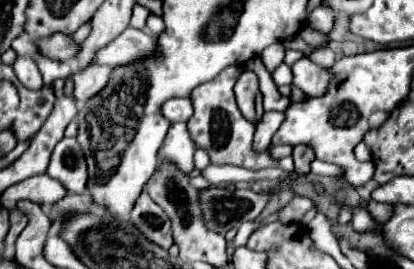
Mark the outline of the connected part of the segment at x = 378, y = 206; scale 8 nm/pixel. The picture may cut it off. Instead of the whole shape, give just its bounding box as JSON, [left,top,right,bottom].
[370,201,392,223]

